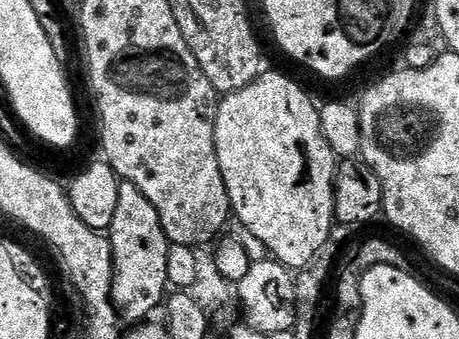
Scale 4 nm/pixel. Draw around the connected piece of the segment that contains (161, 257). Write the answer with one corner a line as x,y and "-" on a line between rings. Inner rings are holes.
121,179
118,186
118,202
114,206
112,225
106,230
112,244
114,271
111,297
117,305
145,304
152,308
165,299
169,287
167,256
170,241
160,211
151,198
131,180

